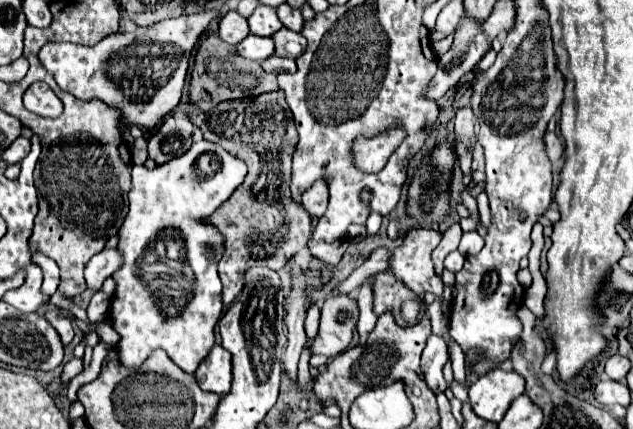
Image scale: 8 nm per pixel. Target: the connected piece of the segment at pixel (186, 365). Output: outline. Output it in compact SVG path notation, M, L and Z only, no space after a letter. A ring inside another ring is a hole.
M207 141L193 143L187 153L157 165L153 171L145 167L133 167L129 213L119 229L117 243L123 265L113 273L117 287L109 311L111 325L121 337L115 345L115 351L127 369L137 369L155 349L163 349L169 353L169 359L185 373L195 373L199 361L203 361L203 357L209 353L211 345L215 343L213 329L223 311L221 281L217 275L217 257L221 257L223 239L211 223L205 223L205 219L211 217L213 211L231 197L231 193L243 183L245 175L247 167L243 161L231 157L227 151ZM205 153L215 153L213 175L203 175L203 171L199 175L197 159ZM165 227L177 227L187 233L187 261L195 273L193 297L177 317L167 317L161 313L155 295L145 289L135 271L135 261L145 253L147 245L157 237L159 229Z

